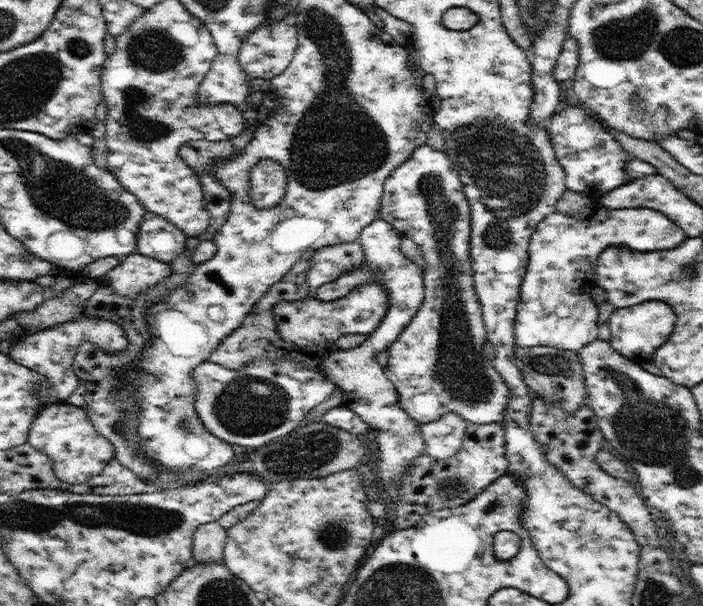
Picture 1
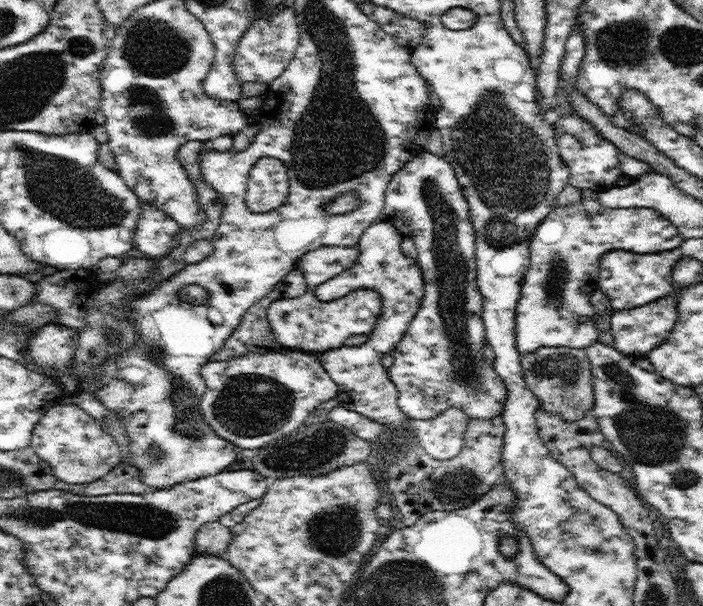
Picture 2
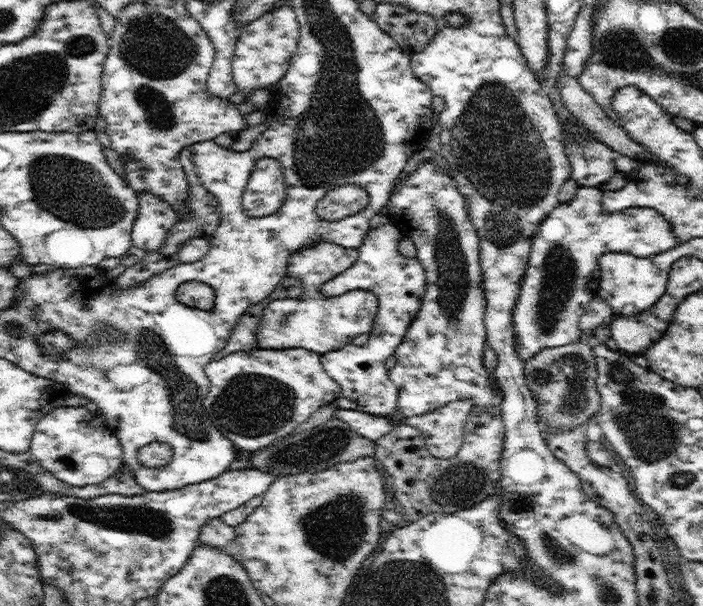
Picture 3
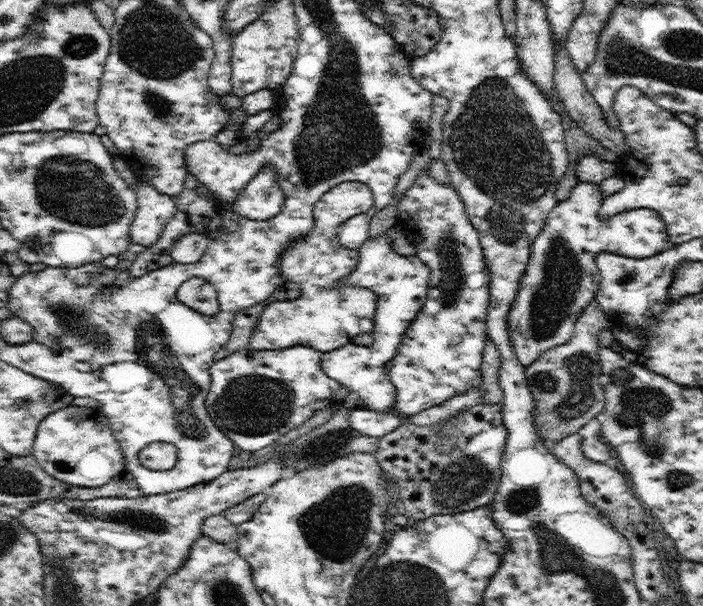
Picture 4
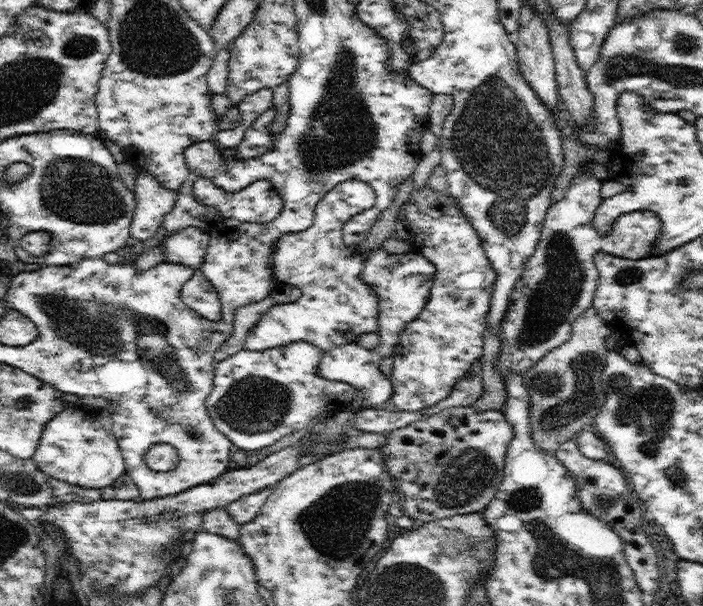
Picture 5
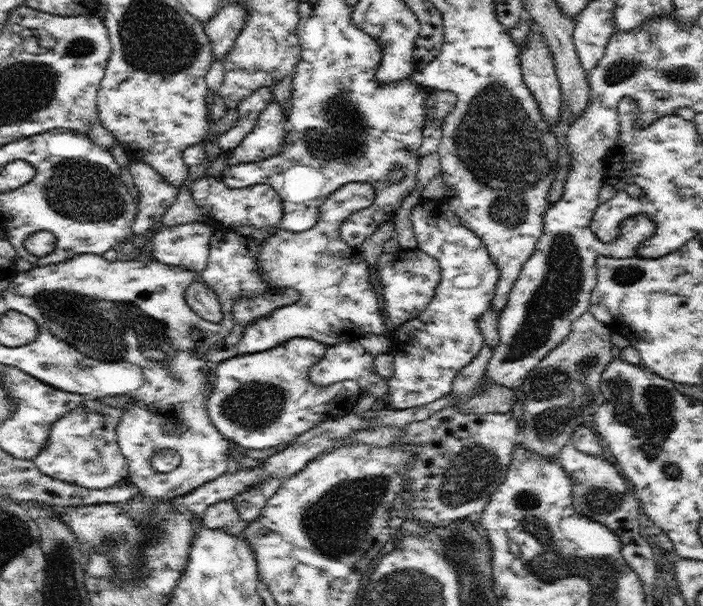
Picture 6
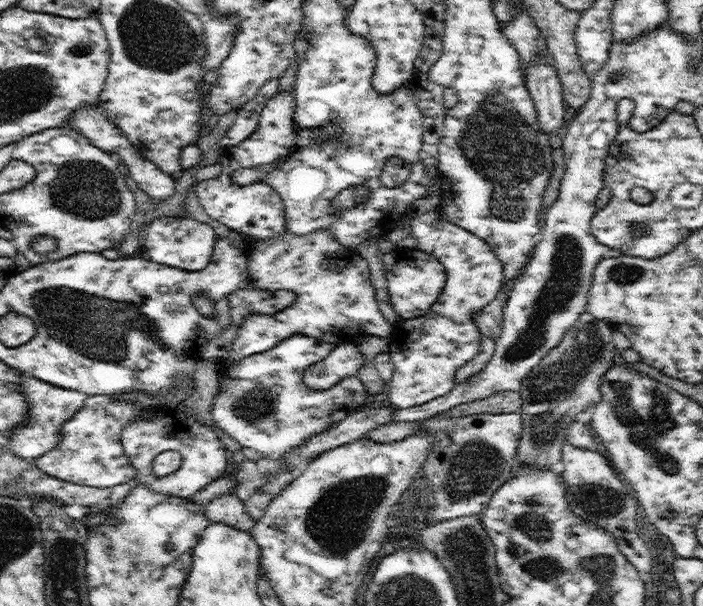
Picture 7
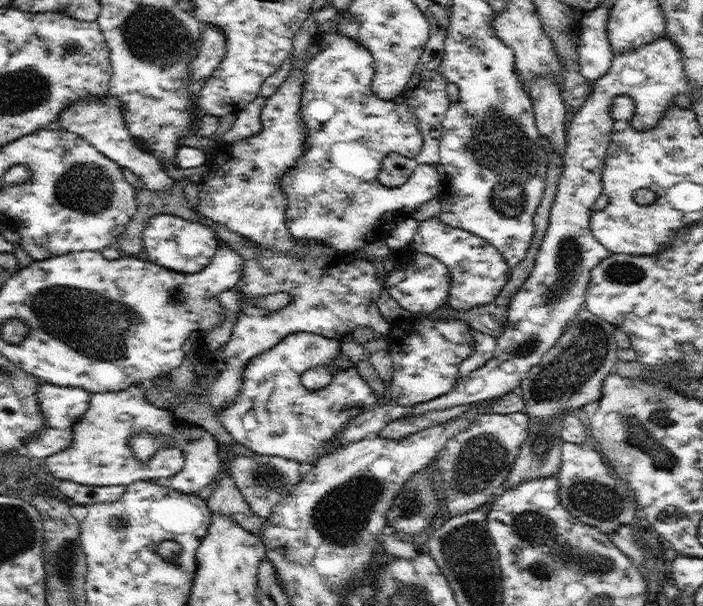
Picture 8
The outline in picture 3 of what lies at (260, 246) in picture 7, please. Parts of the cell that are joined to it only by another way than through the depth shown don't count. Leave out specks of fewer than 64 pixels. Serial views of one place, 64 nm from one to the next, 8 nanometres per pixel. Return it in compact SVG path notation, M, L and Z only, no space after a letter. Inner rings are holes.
M346 184L330 190L317 202L315 211L322 221L340 221L368 208L368 194L358 184ZM326 239L291 254L287 274L303 282L303 291L296 298L273 299L266 305L255 346L258 349L305 348L323 354L342 348L358 334L370 334L379 303L373 292L354 289L340 296L326 296L321 291L325 282L348 270L358 255L357 248L344 248Z

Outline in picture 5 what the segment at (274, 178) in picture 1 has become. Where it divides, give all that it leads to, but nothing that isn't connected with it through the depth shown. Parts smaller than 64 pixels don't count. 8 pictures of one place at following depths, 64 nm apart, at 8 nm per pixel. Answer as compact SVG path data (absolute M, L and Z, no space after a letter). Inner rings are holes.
M198 178L193 182L194 197L206 206L213 206L218 210L225 220L234 218L236 221L253 222L254 224L266 224L281 214L283 209L282 197L278 194L270 180L262 178L250 184L240 192L222 192L218 186L214 186L212 181L205 178Z

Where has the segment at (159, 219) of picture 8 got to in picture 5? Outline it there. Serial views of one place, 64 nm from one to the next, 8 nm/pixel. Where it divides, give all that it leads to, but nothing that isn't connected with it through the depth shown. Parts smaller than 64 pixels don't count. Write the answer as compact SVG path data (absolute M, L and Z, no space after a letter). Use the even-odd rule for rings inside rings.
M188 227L161 237L161 248L166 262L179 264L183 268L201 268L208 250L209 232L201 228Z

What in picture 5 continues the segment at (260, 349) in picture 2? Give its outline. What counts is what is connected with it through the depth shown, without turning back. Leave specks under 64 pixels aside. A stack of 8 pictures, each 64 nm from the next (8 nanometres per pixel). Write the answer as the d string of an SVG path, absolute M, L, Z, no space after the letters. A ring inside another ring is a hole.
M279 283L266 298L260 302L245 304L235 310L232 336L228 337L214 353L215 363L236 354L243 349L244 341L250 330L258 322L259 318L276 304L292 303L298 300L301 291L297 286L291 284Z

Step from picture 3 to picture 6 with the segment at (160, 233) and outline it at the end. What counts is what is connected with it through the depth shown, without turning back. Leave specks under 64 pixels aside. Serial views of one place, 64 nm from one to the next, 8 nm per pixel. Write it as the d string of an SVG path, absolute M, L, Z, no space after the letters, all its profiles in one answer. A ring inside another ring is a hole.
M130 159L127 166L138 190L138 211L132 223L133 238L138 242L152 232L156 218L162 216L176 201L178 188L149 164L138 159Z

